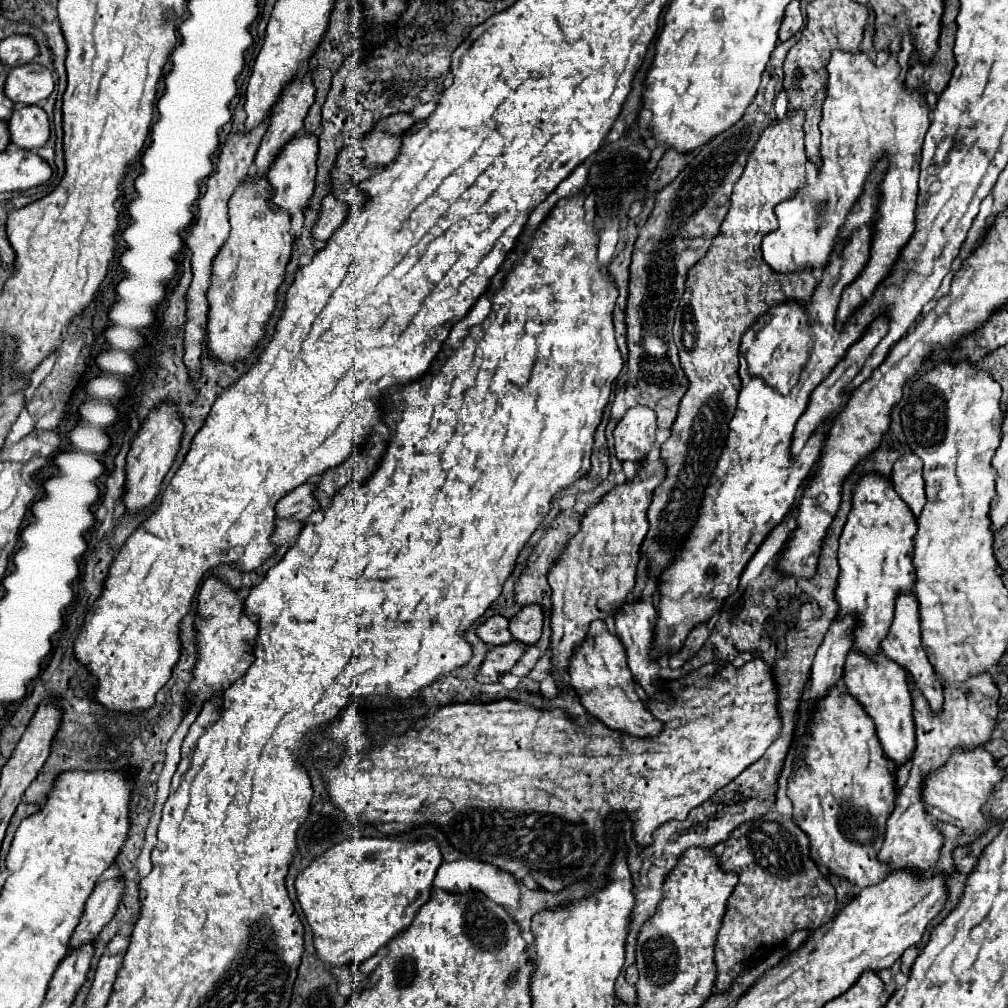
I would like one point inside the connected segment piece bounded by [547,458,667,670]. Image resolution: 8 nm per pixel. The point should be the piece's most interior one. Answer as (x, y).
(595, 572)

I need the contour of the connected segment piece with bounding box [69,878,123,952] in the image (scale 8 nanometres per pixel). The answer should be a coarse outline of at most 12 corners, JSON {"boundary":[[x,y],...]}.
{"boundary":[[123,882],[93,890],[71,936],[69,952],[97,938],[121,902]]}

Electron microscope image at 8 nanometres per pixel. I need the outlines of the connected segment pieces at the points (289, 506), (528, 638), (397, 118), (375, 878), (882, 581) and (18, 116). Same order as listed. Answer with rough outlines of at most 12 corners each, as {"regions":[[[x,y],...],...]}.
{"regions":[[[311,484],[285,494],[277,506],[277,520],[305,522],[319,510]],[[523,606],[509,620],[513,640],[533,646],[541,638],[543,610]],[[411,114],[379,120],[361,142],[363,166],[391,164]],[[347,840],[295,880],[325,968],[429,900],[437,842]],[[877,472],[839,538],[839,612],[875,654],[915,584],[917,518]],[[15,106],[7,130],[23,150],[49,140],[39,106]]]}

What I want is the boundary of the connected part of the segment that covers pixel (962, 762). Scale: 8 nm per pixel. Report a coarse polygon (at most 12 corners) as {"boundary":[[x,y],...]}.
{"boundary":[[955,748],[923,780],[931,818],[975,832],[1005,770],[985,748]]}

